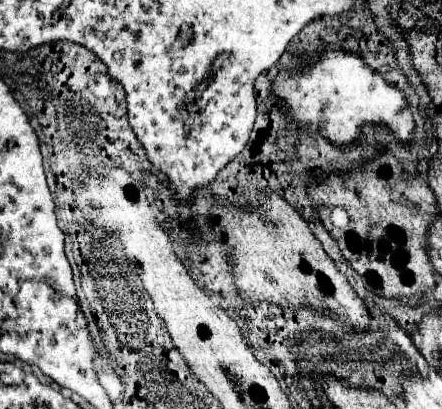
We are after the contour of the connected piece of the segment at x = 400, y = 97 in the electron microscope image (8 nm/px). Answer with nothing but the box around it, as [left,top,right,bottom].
[272,46,414,146]

